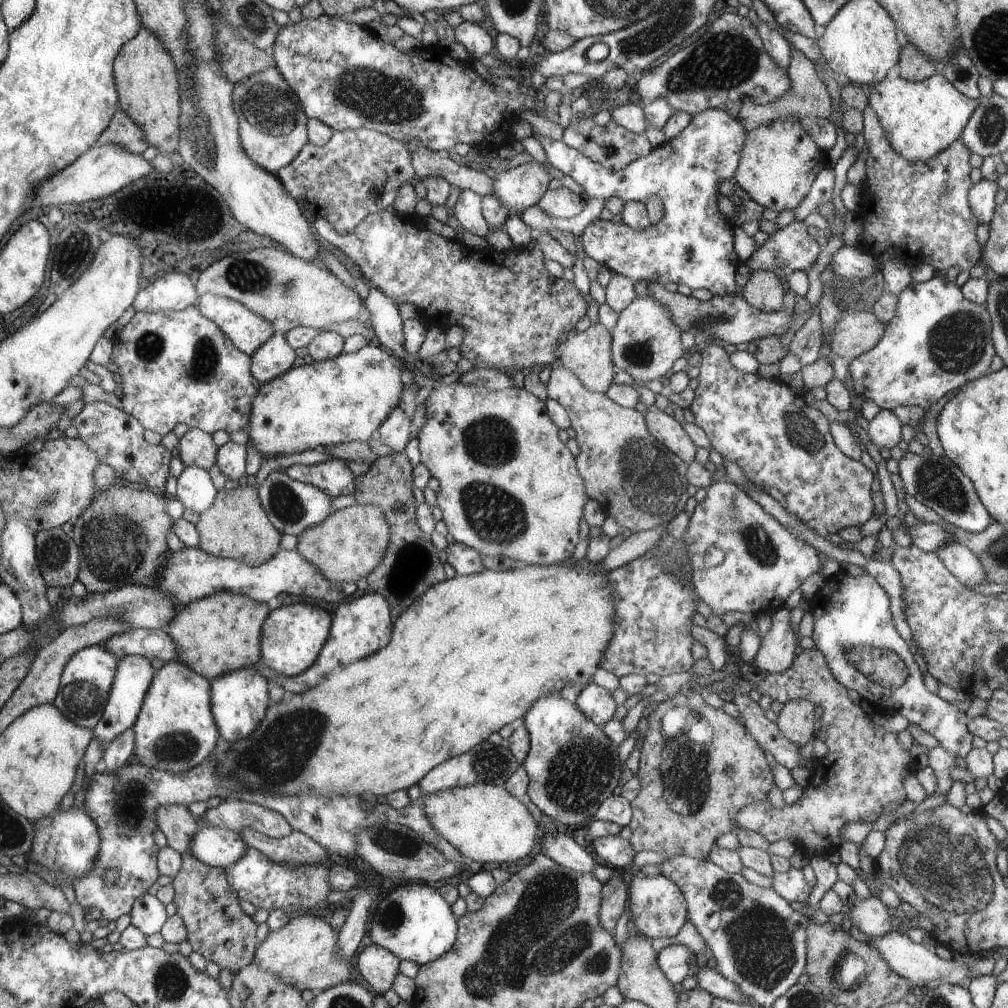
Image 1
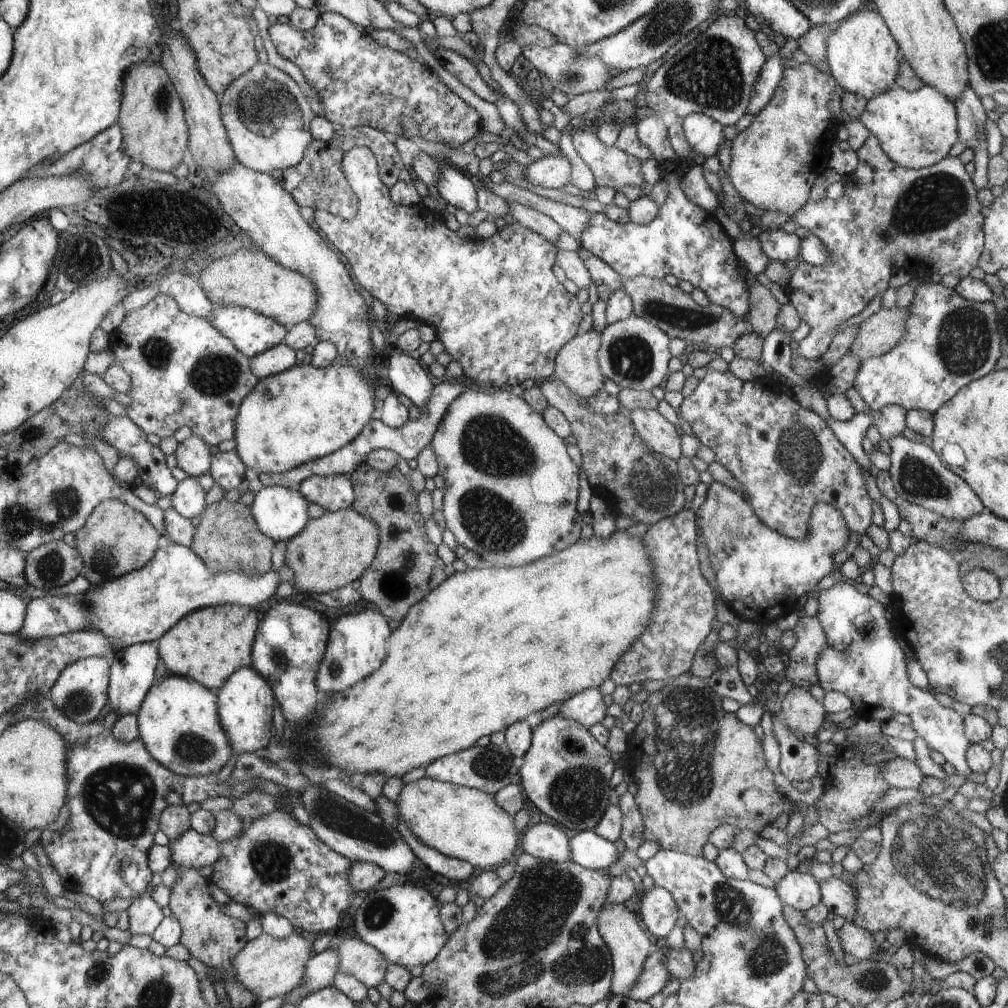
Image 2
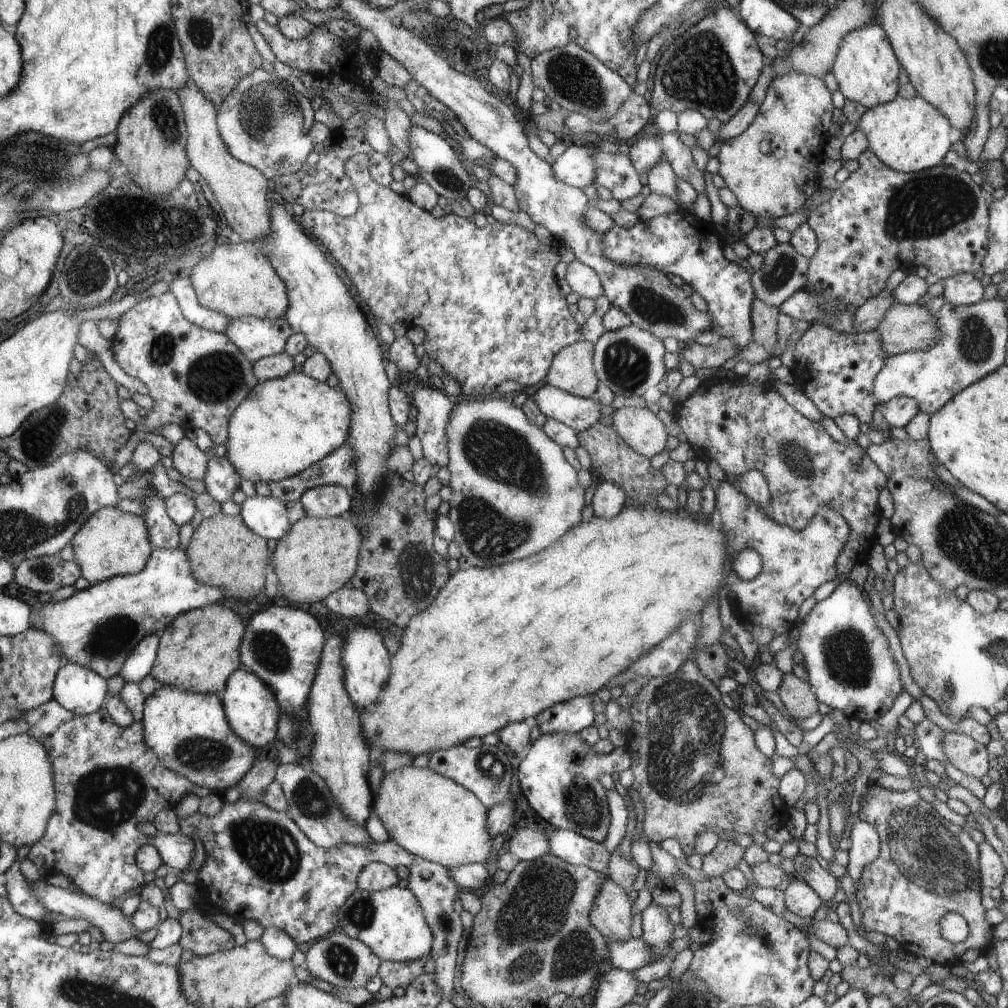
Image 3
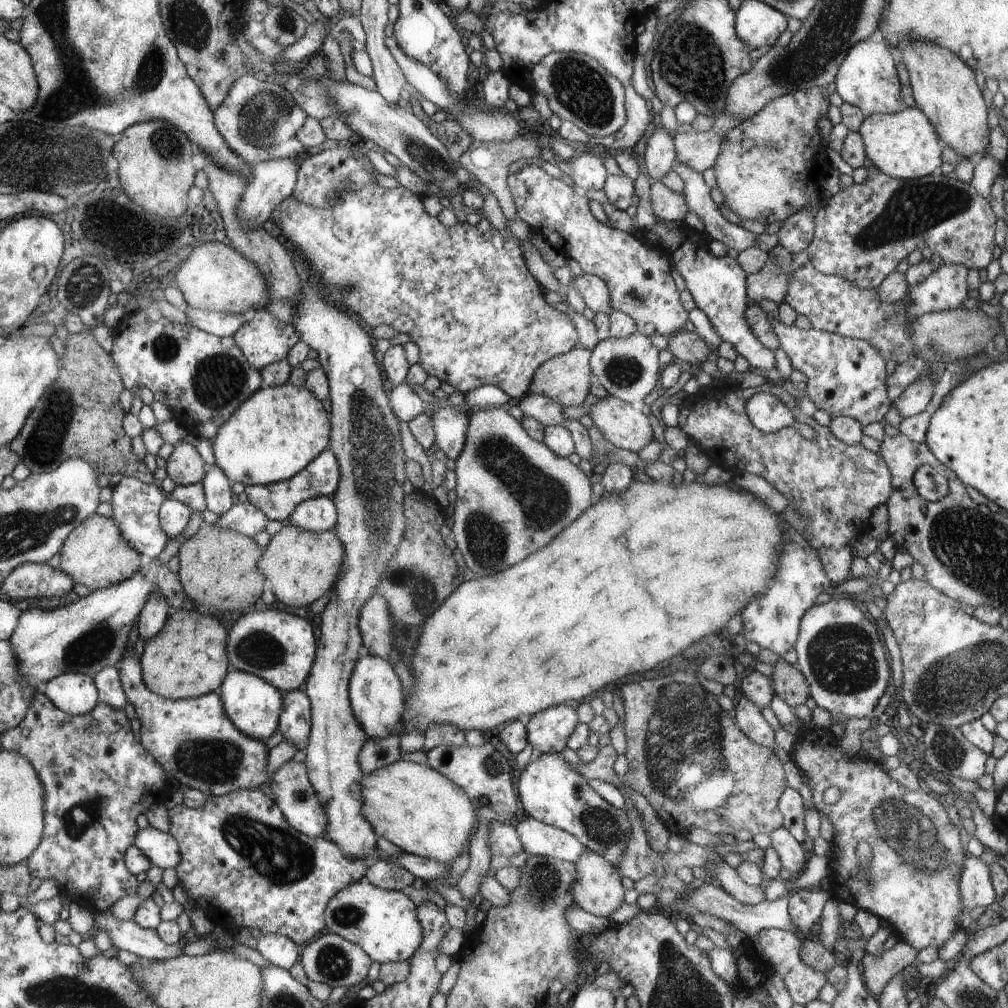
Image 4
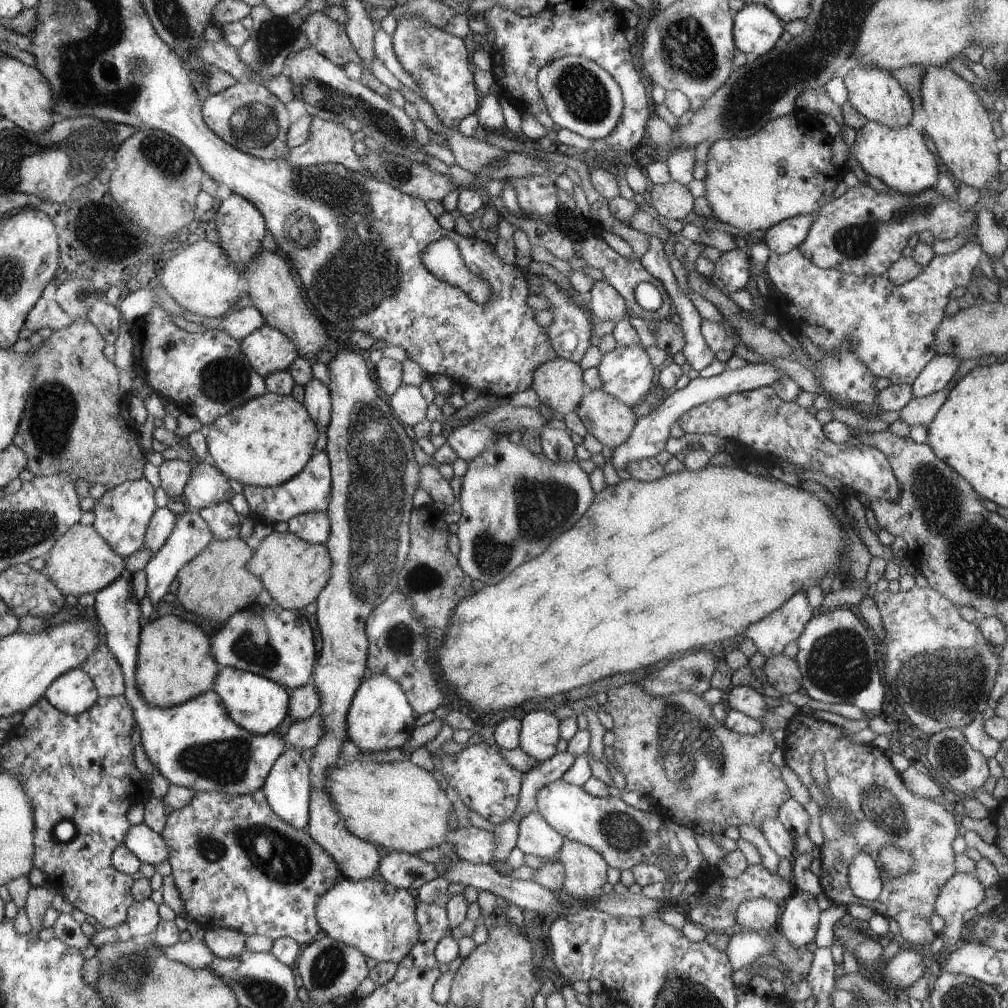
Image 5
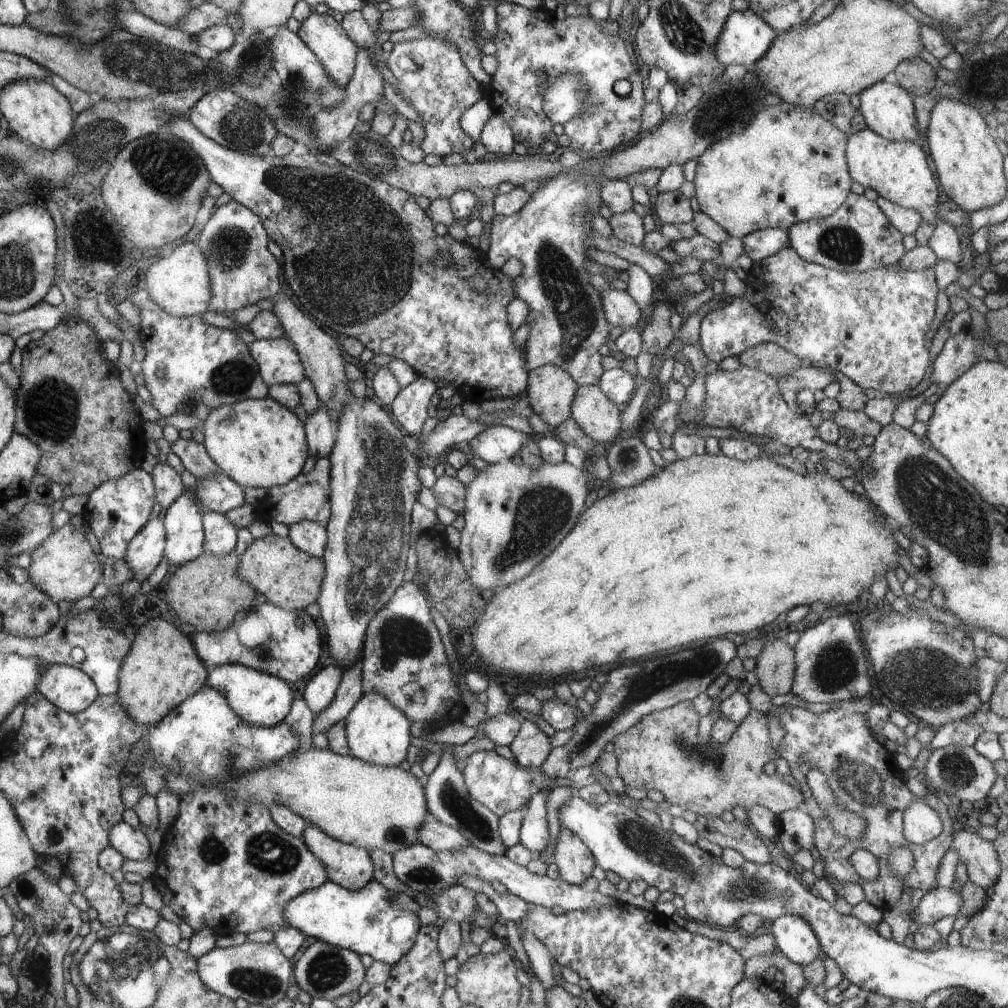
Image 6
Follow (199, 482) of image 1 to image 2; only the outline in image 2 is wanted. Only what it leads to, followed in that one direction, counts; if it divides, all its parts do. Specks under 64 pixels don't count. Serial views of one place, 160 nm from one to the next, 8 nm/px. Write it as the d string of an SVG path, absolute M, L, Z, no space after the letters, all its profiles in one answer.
M194 477L186 478L180 481L179 488L175 490L174 494L171 494L171 507L180 516L190 520L204 510L206 494Z

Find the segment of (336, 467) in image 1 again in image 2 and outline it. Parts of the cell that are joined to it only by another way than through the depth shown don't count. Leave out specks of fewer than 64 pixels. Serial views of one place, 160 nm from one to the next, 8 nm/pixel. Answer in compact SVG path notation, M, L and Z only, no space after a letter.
M344 475L308 477L300 483L299 491L309 502L330 512L350 508L355 502L354 484Z

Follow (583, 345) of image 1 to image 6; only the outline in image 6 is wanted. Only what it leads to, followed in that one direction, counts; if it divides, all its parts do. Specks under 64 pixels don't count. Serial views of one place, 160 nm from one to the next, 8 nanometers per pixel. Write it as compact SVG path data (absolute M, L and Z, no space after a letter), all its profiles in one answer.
M548 364L530 372L526 396L533 413L551 429L571 418L571 406L578 384L566 370Z

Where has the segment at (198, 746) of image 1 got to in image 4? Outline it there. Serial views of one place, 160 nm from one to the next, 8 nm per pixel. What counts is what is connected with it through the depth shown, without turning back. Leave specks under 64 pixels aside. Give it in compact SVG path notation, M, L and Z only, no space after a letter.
M126 651L121 655L118 670L126 698L136 709L136 717L142 725L143 733L140 742L162 764L163 770L168 770L168 774L172 774L180 785L198 790L205 796L219 796L236 790L255 790L270 781L271 776L267 770L267 759L270 757L270 752L266 747L266 742L250 738L235 727L224 711L218 692L199 698L179 700L155 694L144 685L142 664L134 652Z

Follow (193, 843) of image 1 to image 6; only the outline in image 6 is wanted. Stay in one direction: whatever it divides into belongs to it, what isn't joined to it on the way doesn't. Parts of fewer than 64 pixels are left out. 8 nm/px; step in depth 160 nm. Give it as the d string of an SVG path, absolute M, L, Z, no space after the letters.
M120 822L111 830L111 848L131 861L148 861L150 842L146 836L125 822Z

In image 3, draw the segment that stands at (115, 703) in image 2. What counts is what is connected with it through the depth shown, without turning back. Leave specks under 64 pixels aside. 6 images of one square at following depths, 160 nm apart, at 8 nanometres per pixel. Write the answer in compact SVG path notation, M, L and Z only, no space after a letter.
M161 633L148 634L148 637L141 640L130 655L126 656L123 669L120 670L124 682L136 682L138 684L152 672L158 654L160 638Z

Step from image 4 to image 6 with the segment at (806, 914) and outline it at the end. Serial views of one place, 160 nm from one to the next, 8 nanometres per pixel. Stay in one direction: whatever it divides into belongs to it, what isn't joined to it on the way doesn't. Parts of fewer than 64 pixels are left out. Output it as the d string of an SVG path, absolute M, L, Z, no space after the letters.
M782 914L767 928L775 937L776 947L799 966L806 966L820 956L820 944L810 924L796 914Z

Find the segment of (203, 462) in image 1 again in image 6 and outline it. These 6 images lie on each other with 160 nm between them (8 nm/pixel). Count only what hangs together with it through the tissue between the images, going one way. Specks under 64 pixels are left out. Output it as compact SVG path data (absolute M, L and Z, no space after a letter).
M158 463L152 470L152 479L156 492L156 503L162 508L168 509L185 492L182 480L174 468L166 463Z

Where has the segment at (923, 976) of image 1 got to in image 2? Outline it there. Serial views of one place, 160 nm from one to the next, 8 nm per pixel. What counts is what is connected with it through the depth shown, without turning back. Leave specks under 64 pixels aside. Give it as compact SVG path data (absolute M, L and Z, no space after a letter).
M845 922L840 929L836 930L836 934L838 936L838 942L845 954L856 956L859 961L864 961L870 956L872 956L873 960L874 953L883 953L880 947L878 951L874 950L874 935L868 933L867 930L857 927L853 922Z

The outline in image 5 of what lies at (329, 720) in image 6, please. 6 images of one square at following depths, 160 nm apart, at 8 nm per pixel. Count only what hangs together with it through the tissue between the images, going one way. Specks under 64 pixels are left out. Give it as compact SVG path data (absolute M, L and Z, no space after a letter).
M318 711L308 720L294 721L284 736L287 742L284 752L292 750L292 748L304 751L316 747L318 740L322 738L322 734L324 734L324 722L322 722L322 714Z

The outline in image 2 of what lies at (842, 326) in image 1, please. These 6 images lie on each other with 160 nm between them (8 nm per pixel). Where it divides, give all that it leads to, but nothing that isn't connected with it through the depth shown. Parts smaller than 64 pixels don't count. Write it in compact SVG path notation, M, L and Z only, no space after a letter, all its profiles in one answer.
M882 307L859 324L850 353L862 360L885 355L903 339L908 317L907 310Z

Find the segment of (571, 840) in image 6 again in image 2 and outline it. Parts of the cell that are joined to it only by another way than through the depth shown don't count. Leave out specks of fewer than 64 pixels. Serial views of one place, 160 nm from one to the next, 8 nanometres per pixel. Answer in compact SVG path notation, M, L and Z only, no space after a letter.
M625 903L605 904L598 913L597 927L602 940L611 952L613 966L612 995L623 996L623 994L629 993L633 989L634 983L641 975L644 961L653 951L657 950L657 947L650 942L650 938L642 930L637 914L630 910Z

